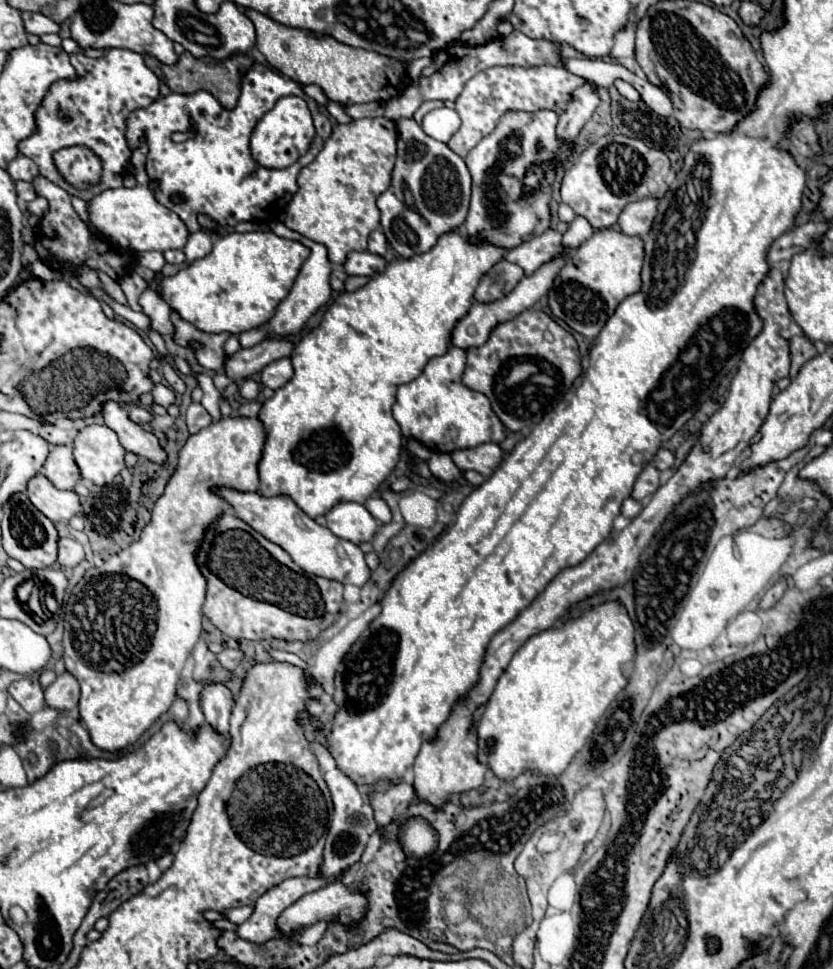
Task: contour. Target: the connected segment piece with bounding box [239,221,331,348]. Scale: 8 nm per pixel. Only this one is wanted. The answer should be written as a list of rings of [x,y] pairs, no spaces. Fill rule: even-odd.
[[[272,221],[270,227],[272,232],[277,236],[286,239],[290,239],[290,237],[292,237],[292,239],[298,239],[298,241],[311,250],[311,254],[309,254],[309,258],[303,262],[303,266],[301,266],[301,270],[299,270],[299,276],[297,276],[297,280],[295,280],[295,284],[293,284],[289,296],[277,306],[277,312],[275,312],[273,320],[269,320],[269,324],[265,324],[265,328],[257,328],[257,330],[253,330],[253,332],[243,332],[243,334],[239,336],[241,348],[251,348],[251,346],[255,346],[255,344],[261,342],[269,332],[279,334],[279,336],[301,332],[301,328],[303,328],[305,322],[311,318],[311,314],[313,314],[317,308],[321,308],[321,306],[331,298],[331,286],[329,286],[331,262],[327,260],[327,248],[325,248],[323,244],[311,242],[311,240],[301,236],[299,233],[290,230],[280,221]]]

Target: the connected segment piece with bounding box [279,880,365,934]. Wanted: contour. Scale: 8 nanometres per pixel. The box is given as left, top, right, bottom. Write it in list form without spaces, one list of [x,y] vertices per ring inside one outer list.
[[[339,880],[327,884],[325,888],[305,894],[293,906],[289,906],[281,918],[279,928],[283,934],[289,934],[293,928],[307,928],[319,920],[341,918],[345,924],[361,920],[365,910],[365,896],[357,890],[345,888]]]

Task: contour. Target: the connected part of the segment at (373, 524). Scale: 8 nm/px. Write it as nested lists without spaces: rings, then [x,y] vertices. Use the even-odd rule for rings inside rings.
[[[341,502],[333,506],[327,514],[327,528],[353,544],[369,542],[373,534],[377,532],[377,520],[369,514],[369,510],[363,504],[357,502]]]

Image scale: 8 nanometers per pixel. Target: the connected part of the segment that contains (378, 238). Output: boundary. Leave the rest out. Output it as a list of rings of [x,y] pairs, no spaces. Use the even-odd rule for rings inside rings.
[[[381,230],[371,232],[371,236],[369,236],[369,248],[367,248],[367,250],[373,252],[373,254],[379,254],[379,256],[385,254],[385,250],[387,250],[387,240],[385,240],[385,234],[383,234]]]

